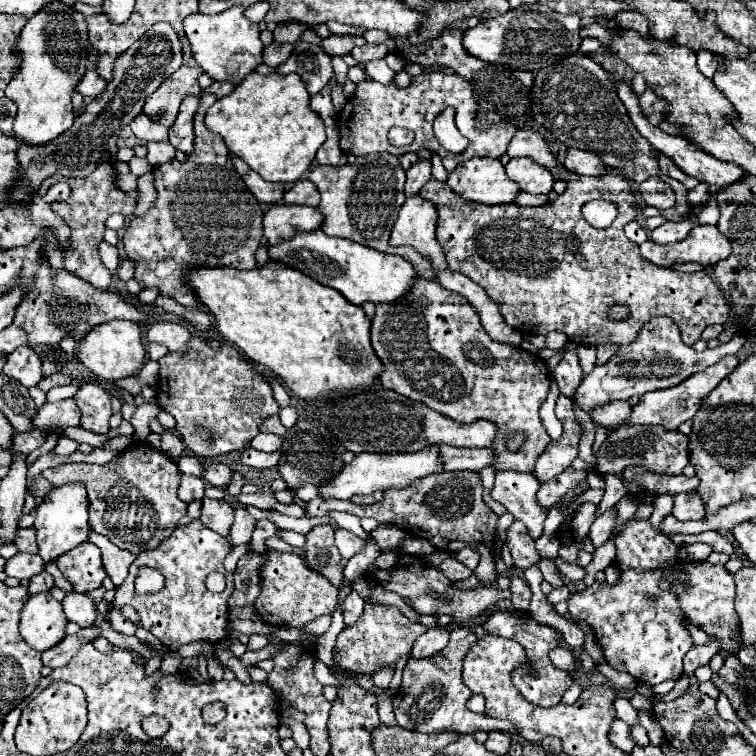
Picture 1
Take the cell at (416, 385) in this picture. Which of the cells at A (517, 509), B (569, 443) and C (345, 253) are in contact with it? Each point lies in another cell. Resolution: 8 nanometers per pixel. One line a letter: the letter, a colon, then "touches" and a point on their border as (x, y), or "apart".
A: touches (514, 470)
B: touches (538, 456)
C: touches (400, 295)

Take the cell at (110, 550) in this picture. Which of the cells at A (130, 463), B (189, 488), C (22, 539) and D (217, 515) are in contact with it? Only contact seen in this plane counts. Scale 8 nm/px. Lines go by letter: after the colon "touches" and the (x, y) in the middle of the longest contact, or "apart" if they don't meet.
A: touches (114, 543)
B: apart
C: apart
D: apart

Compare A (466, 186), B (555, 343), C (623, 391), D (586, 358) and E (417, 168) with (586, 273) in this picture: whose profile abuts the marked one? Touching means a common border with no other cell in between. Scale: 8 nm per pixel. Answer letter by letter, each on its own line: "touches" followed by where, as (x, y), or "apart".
A: touches (475, 200)
B: touches (560, 332)
C: touches (659, 316)
D: touches (586, 345)
E: touches (423, 184)

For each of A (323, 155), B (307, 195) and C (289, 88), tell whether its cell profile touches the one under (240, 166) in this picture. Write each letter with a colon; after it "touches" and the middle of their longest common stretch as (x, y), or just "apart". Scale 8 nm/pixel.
A: apart
B: touches (283, 193)
C: touches (257, 172)

